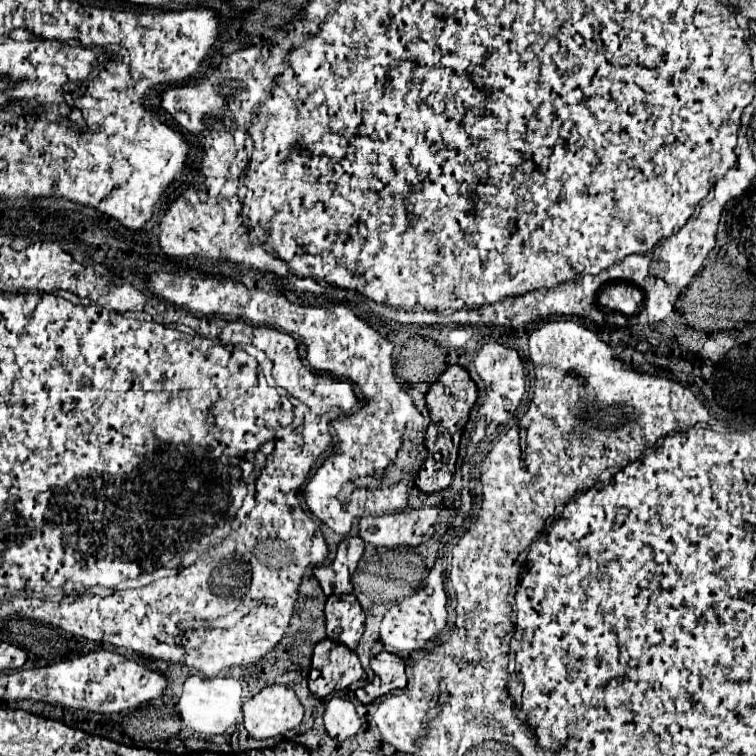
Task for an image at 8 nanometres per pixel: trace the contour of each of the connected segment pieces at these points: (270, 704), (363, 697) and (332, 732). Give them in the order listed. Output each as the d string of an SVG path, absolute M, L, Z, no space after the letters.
M272 684L242 706L244 726L256 740L274 738L300 726L304 708L292 688Z
M380 652L370 660L370 666L374 670L374 680L355 692L362 704L367 705L377 697L388 694L390 690L403 689L406 686L404 660L398 654Z
M334 696L324 710L324 726L330 738L346 740L360 730L360 718L350 700Z

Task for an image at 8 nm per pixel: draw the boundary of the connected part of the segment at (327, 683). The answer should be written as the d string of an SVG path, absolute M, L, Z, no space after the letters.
M324 638L314 646L308 688L316 698L326 698L332 692L344 690L348 684L364 676L354 650L338 640Z

